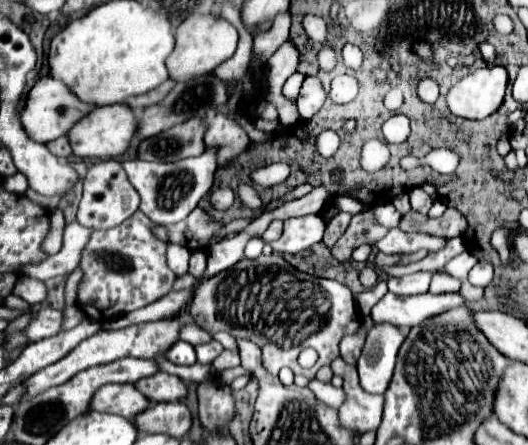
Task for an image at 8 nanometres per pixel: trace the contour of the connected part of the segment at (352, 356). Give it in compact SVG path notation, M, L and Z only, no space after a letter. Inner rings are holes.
M357 331L357 333L341 339L339 347L341 347L341 357L345 359L345 363L351 363L351 365L357 363L359 355L361 355L361 349L363 349L363 343L365 343L363 337L365 335L361 335L361 331Z

